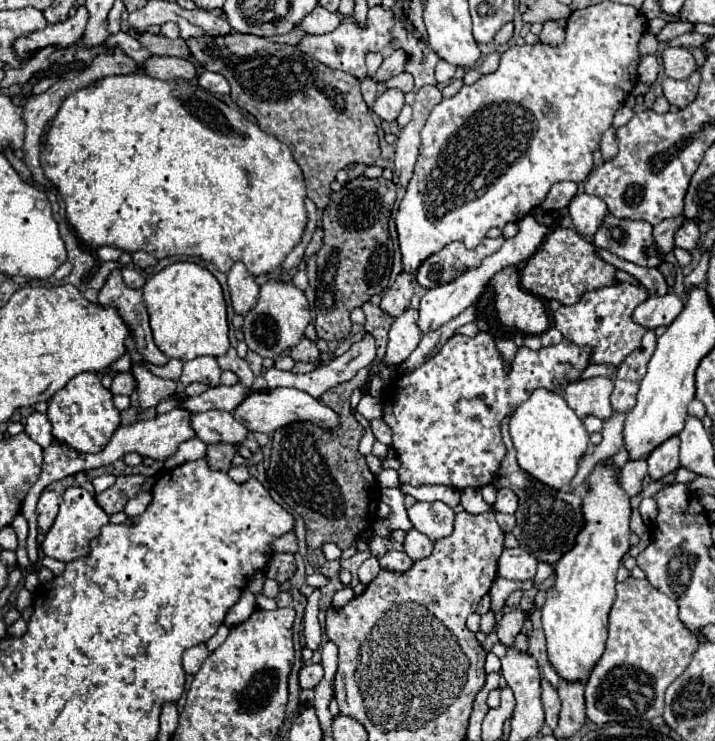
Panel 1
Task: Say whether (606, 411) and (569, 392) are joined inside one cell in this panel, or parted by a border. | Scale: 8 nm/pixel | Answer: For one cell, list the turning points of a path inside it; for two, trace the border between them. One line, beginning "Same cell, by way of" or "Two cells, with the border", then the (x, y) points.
Same cell, by way of (593, 388)

